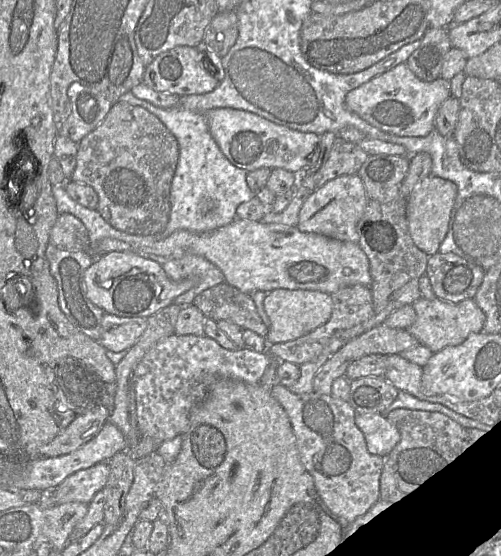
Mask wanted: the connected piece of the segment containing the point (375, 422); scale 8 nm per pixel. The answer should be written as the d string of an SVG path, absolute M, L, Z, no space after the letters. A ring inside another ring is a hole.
M381 413L357 414L355 423L364 434L368 451L386 457L400 441L400 432Z

